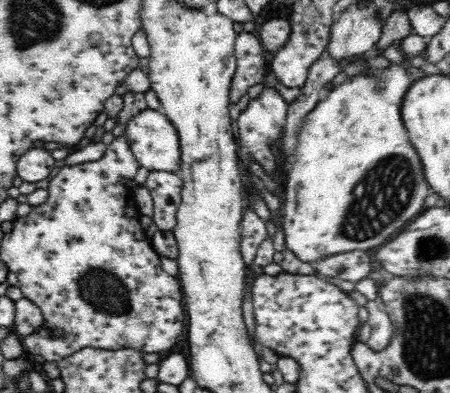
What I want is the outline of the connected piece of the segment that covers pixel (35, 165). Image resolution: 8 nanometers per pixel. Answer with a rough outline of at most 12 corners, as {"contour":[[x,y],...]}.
{"contour":[[32,148],[17,161],[24,181],[48,179],[55,158],[44,148]]}

